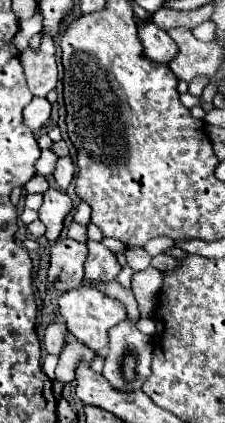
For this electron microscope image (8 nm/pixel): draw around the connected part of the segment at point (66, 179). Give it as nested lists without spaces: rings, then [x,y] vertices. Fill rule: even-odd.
[[[61,157],[61,159],[57,161],[57,169],[55,169],[55,173],[53,173],[59,189],[65,191],[65,189],[69,187],[69,183],[71,183],[71,179],[73,179],[73,173],[75,173],[75,167],[73,167],[71,157]]]

